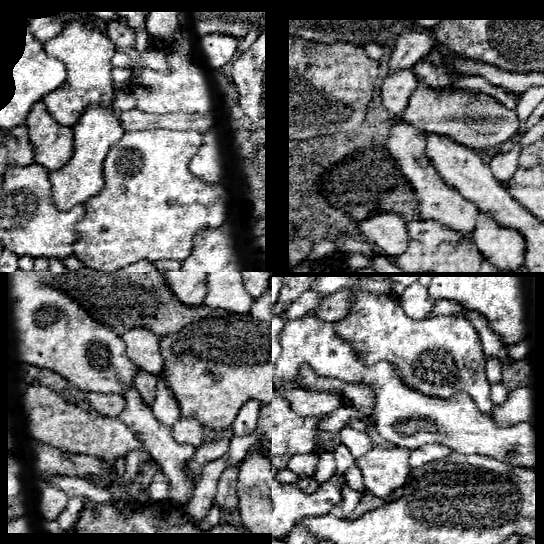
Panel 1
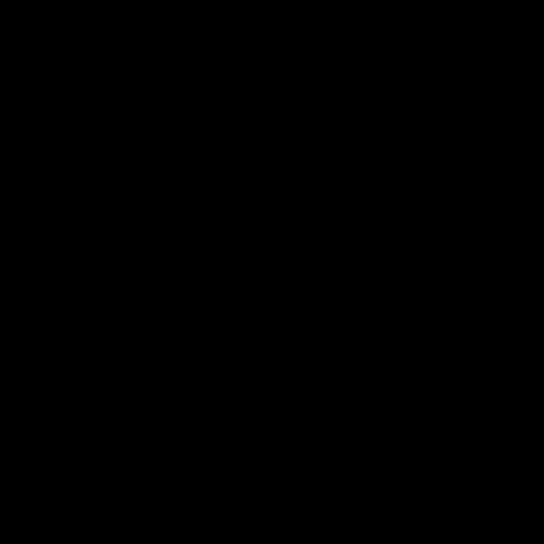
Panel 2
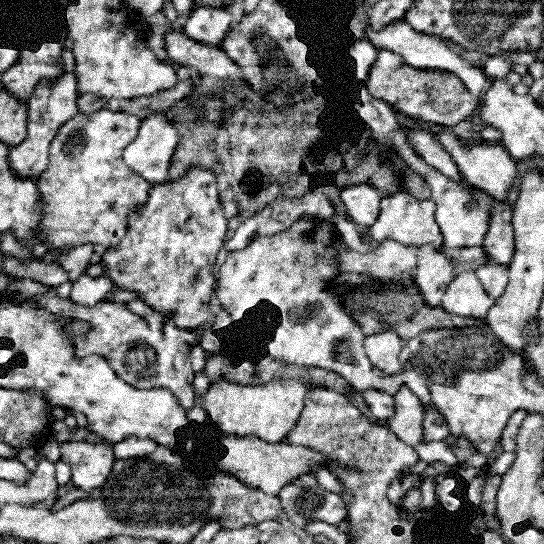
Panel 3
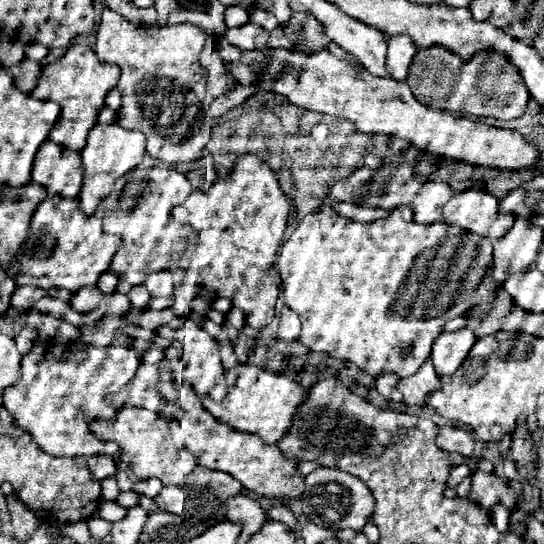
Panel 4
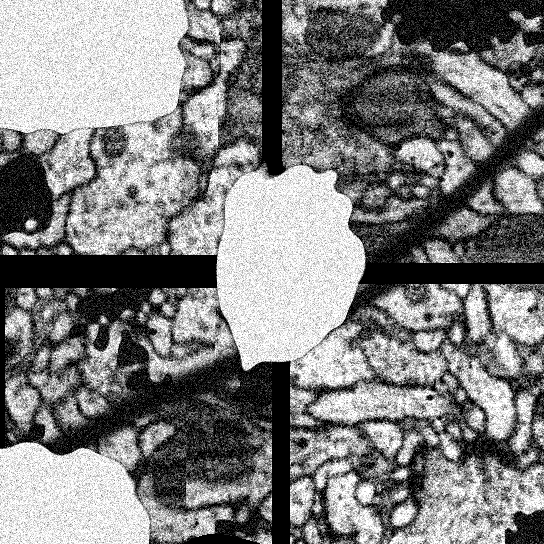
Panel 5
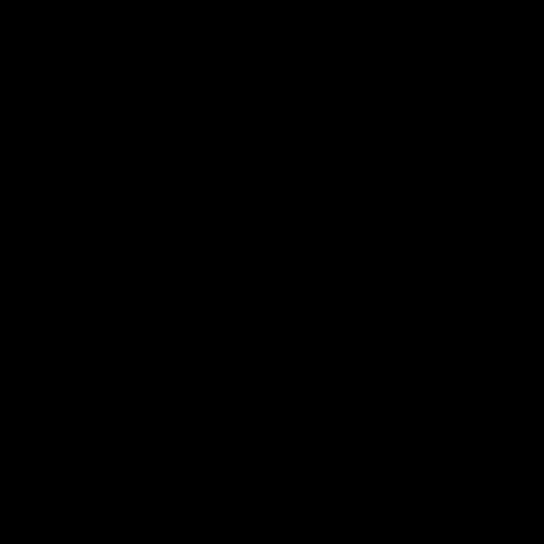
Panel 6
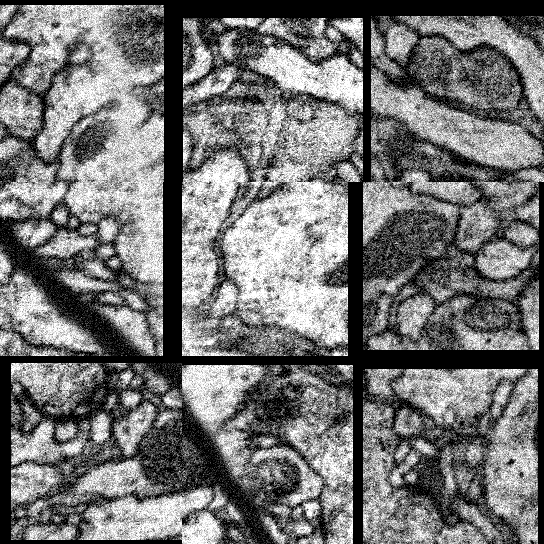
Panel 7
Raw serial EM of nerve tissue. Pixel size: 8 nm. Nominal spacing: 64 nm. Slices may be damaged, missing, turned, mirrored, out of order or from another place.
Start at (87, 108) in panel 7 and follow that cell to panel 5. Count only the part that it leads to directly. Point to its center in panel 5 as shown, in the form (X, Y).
(68, 165)

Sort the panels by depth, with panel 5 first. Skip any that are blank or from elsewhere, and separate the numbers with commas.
5, 1, 3, 7, 4

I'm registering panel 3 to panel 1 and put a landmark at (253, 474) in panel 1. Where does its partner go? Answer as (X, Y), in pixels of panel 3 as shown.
(516, 490)

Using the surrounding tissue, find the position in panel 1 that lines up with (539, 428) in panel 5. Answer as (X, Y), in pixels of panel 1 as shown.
(222, 500)

